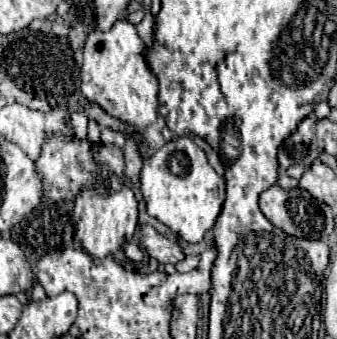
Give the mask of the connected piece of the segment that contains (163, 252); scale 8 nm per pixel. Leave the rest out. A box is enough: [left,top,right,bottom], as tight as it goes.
[137,225,185,263]

